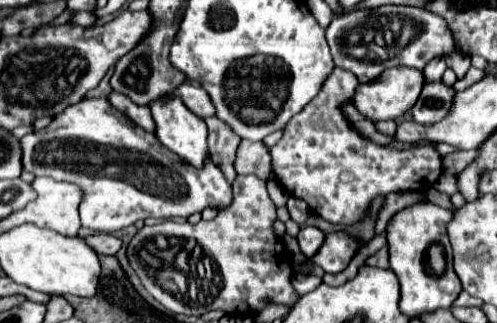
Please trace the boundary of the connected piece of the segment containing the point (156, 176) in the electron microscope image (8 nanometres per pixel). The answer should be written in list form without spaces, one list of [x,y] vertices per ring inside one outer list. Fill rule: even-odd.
[[[82,99],[74,107],[66,107],[54,121],[26,137],[22,137],[22,163],[26,171],[48,175],[56,181],[70,181],[84,189],[84,201],[80,205],[82,227],[94,233],[114,233],[126,229],[138,219],[168,219],[168,217],[190,217],[202,213],[206,207],[228,207],[232,187],[222,179],[222,171],[208,161],[204,169],[194,169],[186,161],[178,159],[172,151],[158,143],[158,137],[134,125],[122,111],[110,105],[108,99]]]

